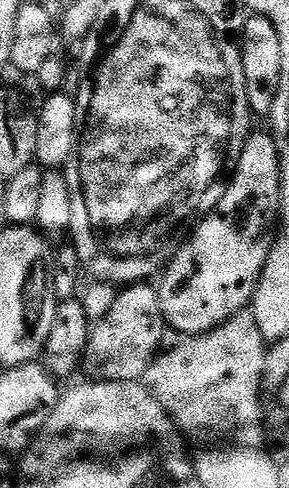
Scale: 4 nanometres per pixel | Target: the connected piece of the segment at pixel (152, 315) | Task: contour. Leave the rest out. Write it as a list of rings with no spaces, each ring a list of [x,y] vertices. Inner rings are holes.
[[[135,277],[129,281],[122,281],[116,285],[111,305],[104,310],[103,315],[98,315],[91,322],[90,332],[86,337],[86,349],[95,360],[98,361],[126,361],[129,363],[139,362],[142,355],[146,355],[148,348],[158,339],[161,332],[160,321],[165,320],[164,308],[162,307],[162,295],[160,286],[152,277]]]

